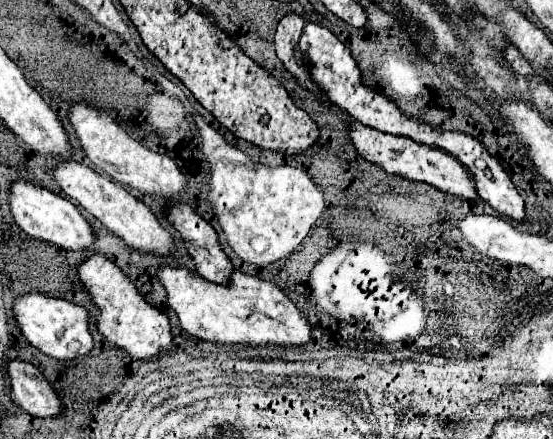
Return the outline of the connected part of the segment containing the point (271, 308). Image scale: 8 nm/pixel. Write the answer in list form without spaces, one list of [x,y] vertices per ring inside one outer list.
[[[183,264],[159,266],[157,278],[167,290],[167,306],[179,318],[179,326],[197,338],[217,344],[307,344],[311,340],[311,326],[305,314],[281,292],[273,282],[233,270],[227,284],[205,282],[201,276],[189,272]]]

